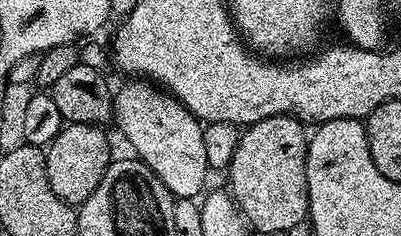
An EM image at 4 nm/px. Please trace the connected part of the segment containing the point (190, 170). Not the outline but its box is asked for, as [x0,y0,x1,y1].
[113,80,210,199]

